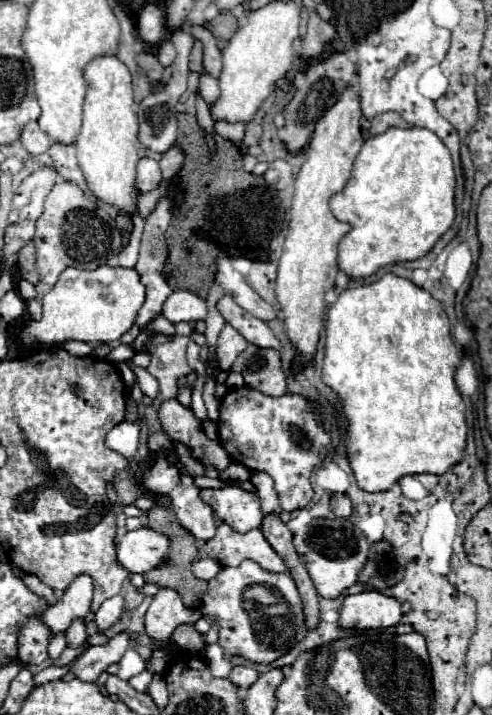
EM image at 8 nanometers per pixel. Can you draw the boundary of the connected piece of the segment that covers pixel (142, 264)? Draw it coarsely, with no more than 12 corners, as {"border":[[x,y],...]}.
{"border":[[165,195],[145,219],[139,273],[147,299],[135,325],[161,313],[173,289],[165,281],[165,231],[171,199]]}

